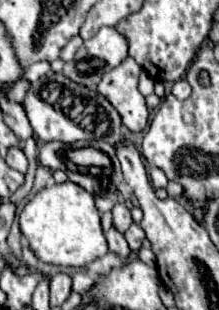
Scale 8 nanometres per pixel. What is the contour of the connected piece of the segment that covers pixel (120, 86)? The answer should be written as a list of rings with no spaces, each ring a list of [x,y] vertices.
[[[125,57],[121,65],[103,75],[97,87],[97,93],[101,93],[117,109],[123,125],[133,133],[141,133],[149,119],[145,99],[137,89],[141,71],[143,69],[133,61],[133,57]]]

